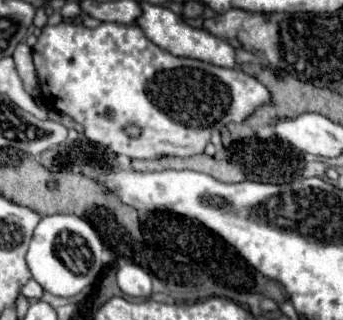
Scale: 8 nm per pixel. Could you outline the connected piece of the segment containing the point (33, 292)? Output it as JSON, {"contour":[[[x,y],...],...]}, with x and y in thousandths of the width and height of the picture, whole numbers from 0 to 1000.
{"contour":[[[85,878],[73,897],[67,897],[67,922],[79,928],[79,934],[102,934],[102,941],[114,941],[120,928],[125,928],[125,897],[108,884],[108,878]]]}

